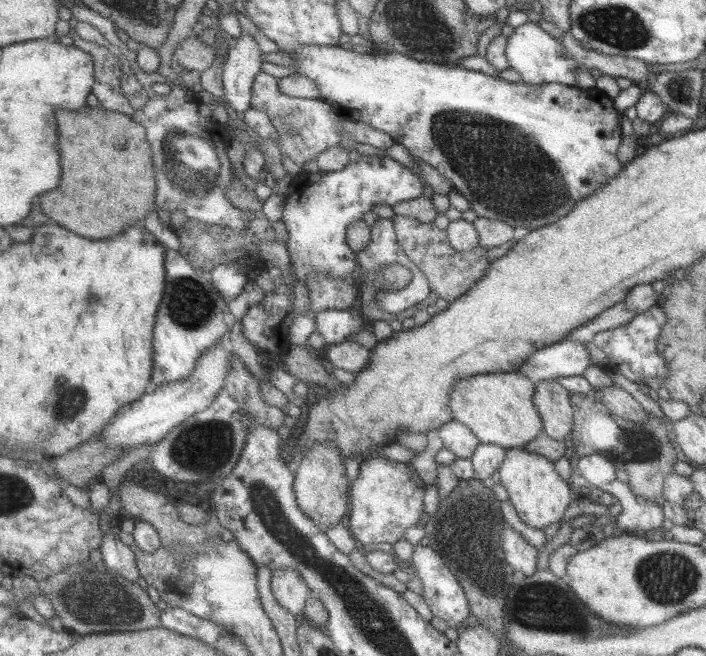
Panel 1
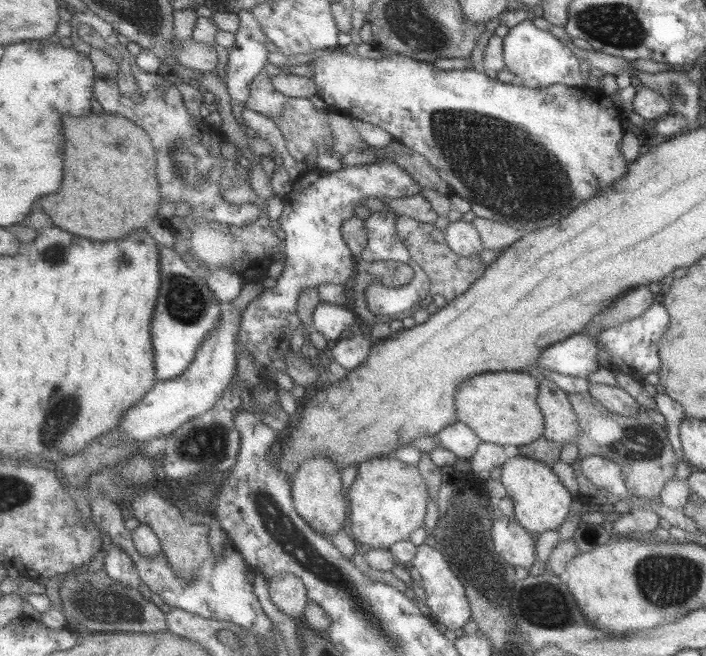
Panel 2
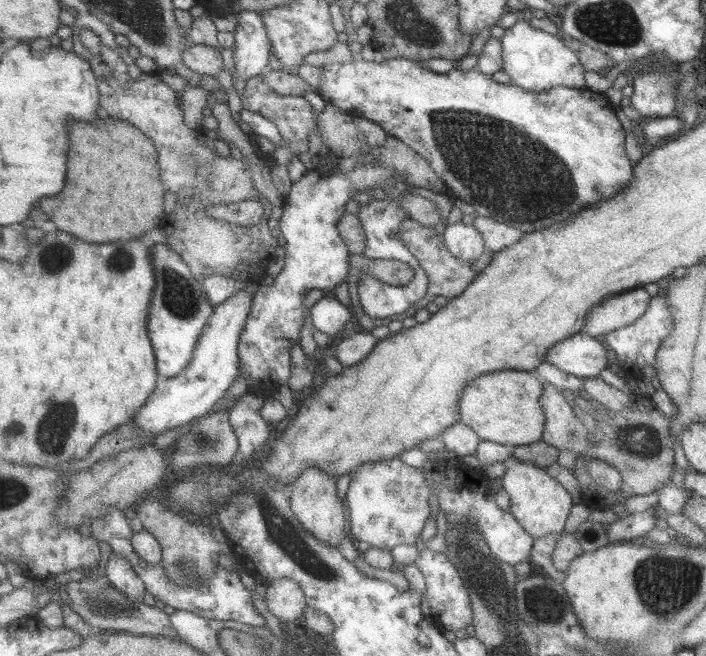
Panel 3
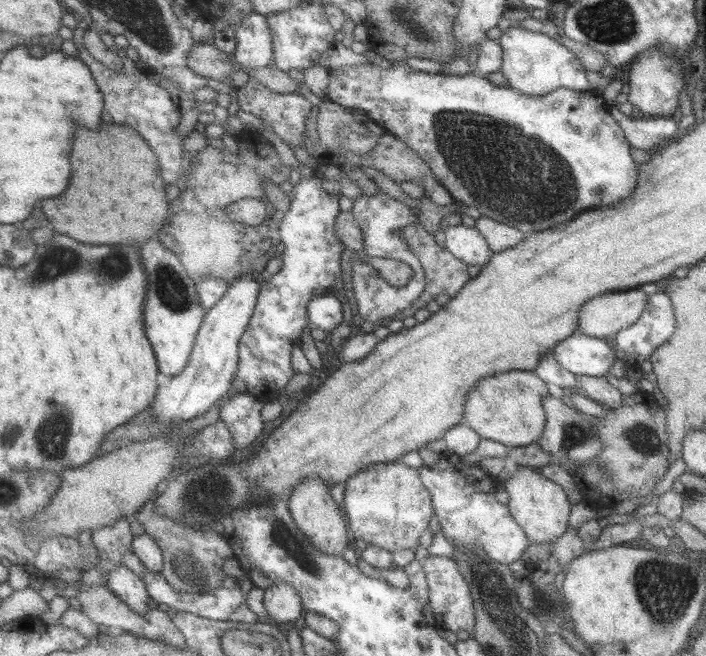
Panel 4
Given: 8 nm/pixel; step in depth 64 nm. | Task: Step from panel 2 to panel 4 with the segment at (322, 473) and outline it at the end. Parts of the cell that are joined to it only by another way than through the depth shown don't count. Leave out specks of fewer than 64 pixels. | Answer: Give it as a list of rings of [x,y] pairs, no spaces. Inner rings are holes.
[[[309,478],[307,482],[303,482],[293,496],[289,496],[289,508],[291,514],[295,516],[295,522],[299,524],[299,528],[311,538],[311,542],[315,544],[315,548],[319,548],[321,552],[327,552],[331,556],[343,556],[351,546],[353,546],[353,538],[349,538],[347,532],[347,520],[345,518],[345,508],[339,508],[331,496],[331,484],[327,484],[323,478]]]

